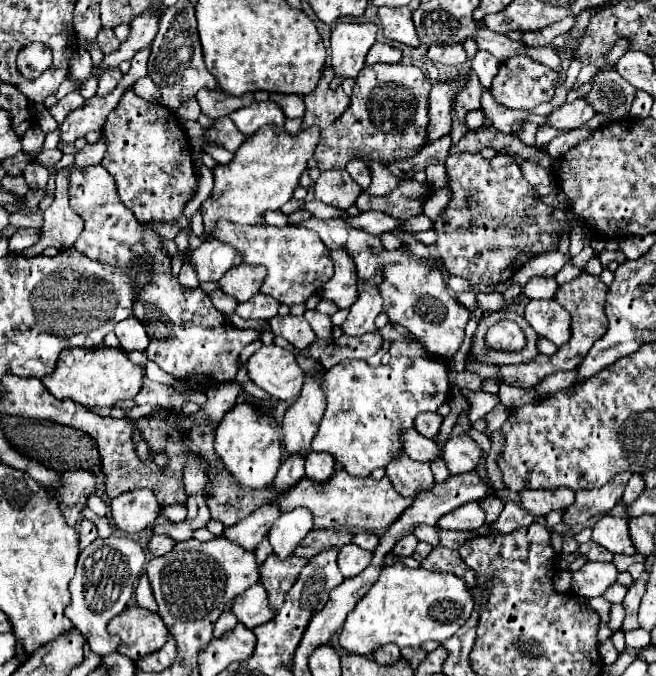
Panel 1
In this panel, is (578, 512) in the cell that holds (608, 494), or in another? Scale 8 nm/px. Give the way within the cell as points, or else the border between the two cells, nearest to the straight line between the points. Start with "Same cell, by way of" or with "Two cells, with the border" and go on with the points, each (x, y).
Same cell, by way of (589, 498)

